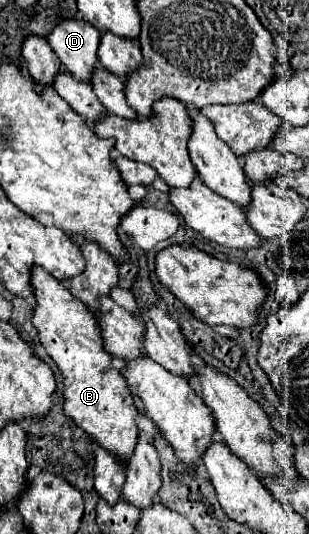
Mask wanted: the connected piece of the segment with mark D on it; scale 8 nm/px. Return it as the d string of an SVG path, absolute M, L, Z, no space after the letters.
M80 19L62 21L52 29L48 43L76 81L92 81L100 45L100 31L96 27Z

